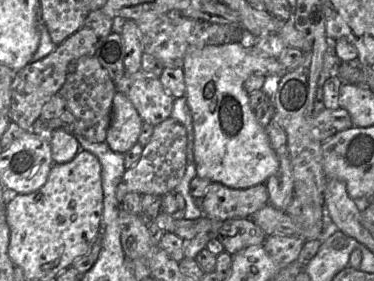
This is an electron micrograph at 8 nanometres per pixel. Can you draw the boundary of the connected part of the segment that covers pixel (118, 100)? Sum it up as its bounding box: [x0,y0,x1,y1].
[105,92,143,153]

